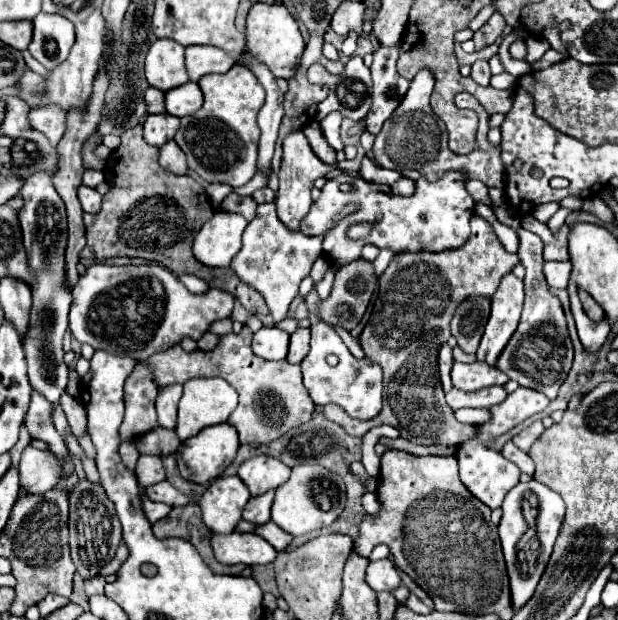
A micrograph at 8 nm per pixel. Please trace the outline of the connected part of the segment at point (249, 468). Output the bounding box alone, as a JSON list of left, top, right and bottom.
[237,455,291,495]

